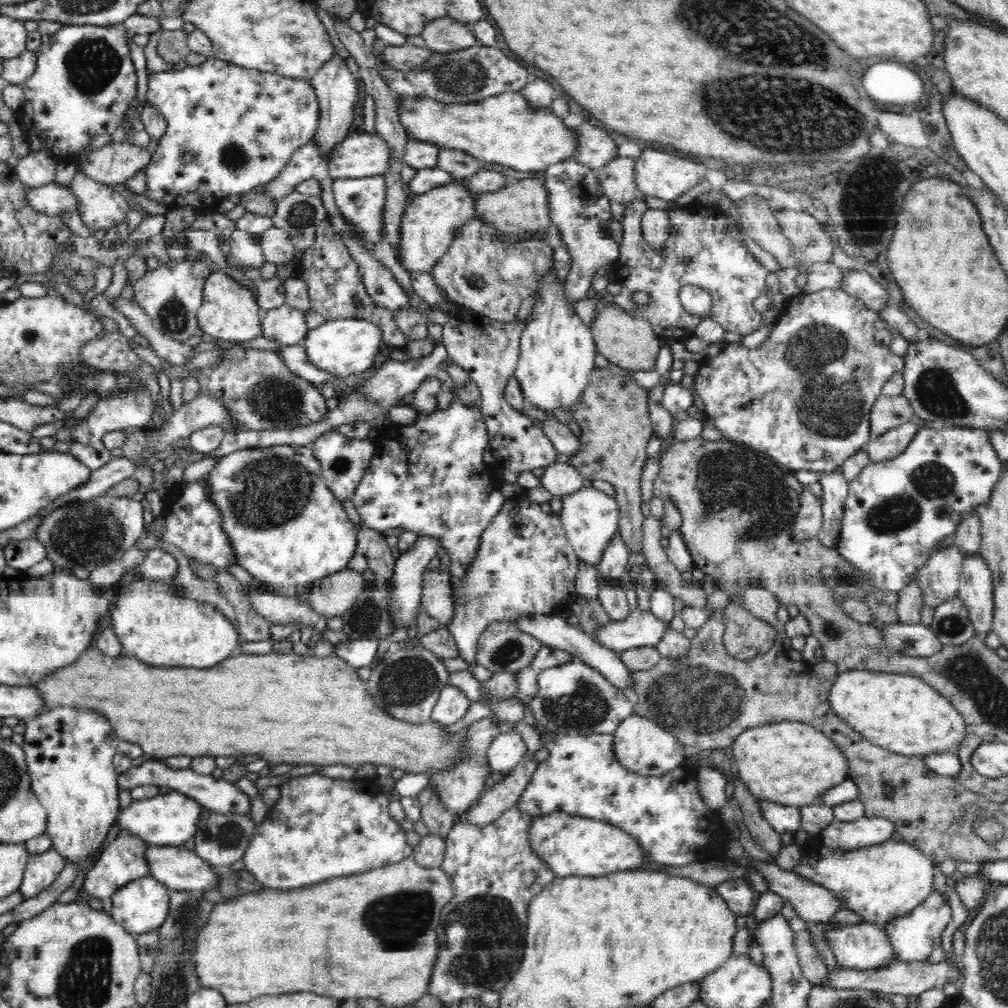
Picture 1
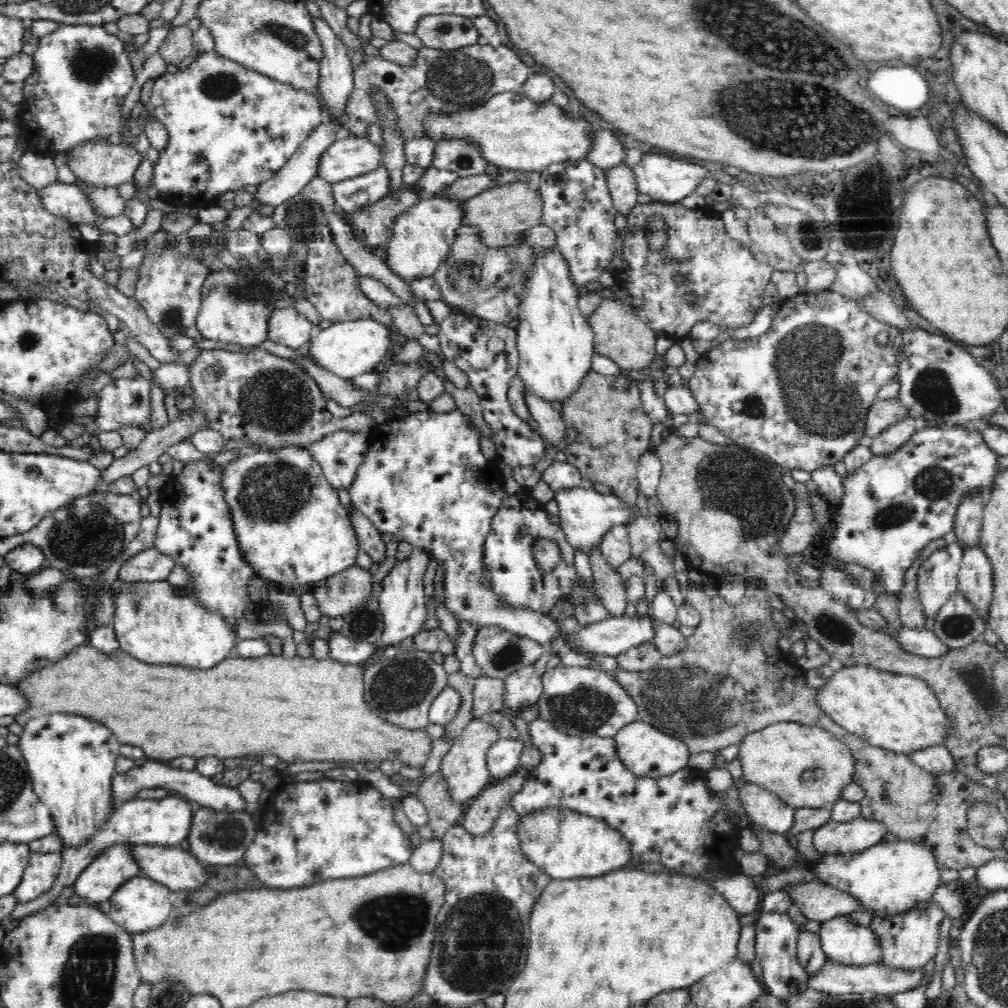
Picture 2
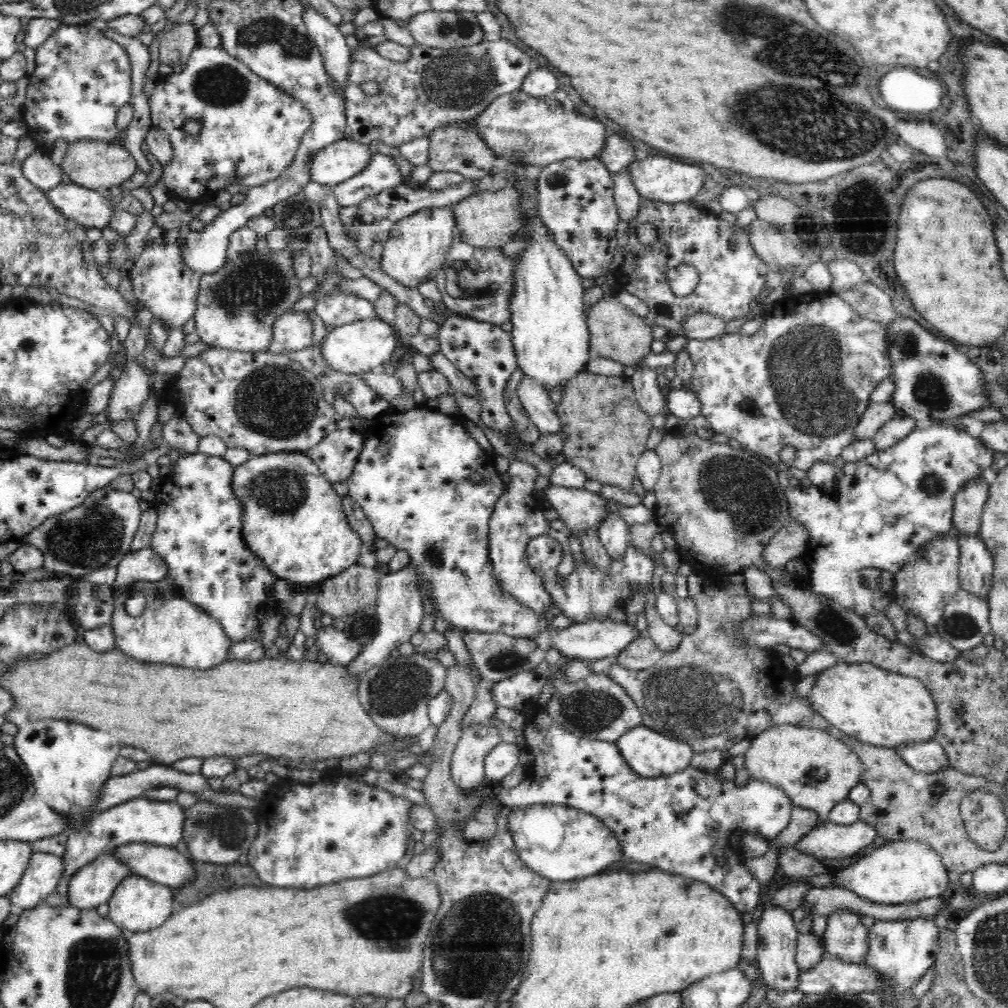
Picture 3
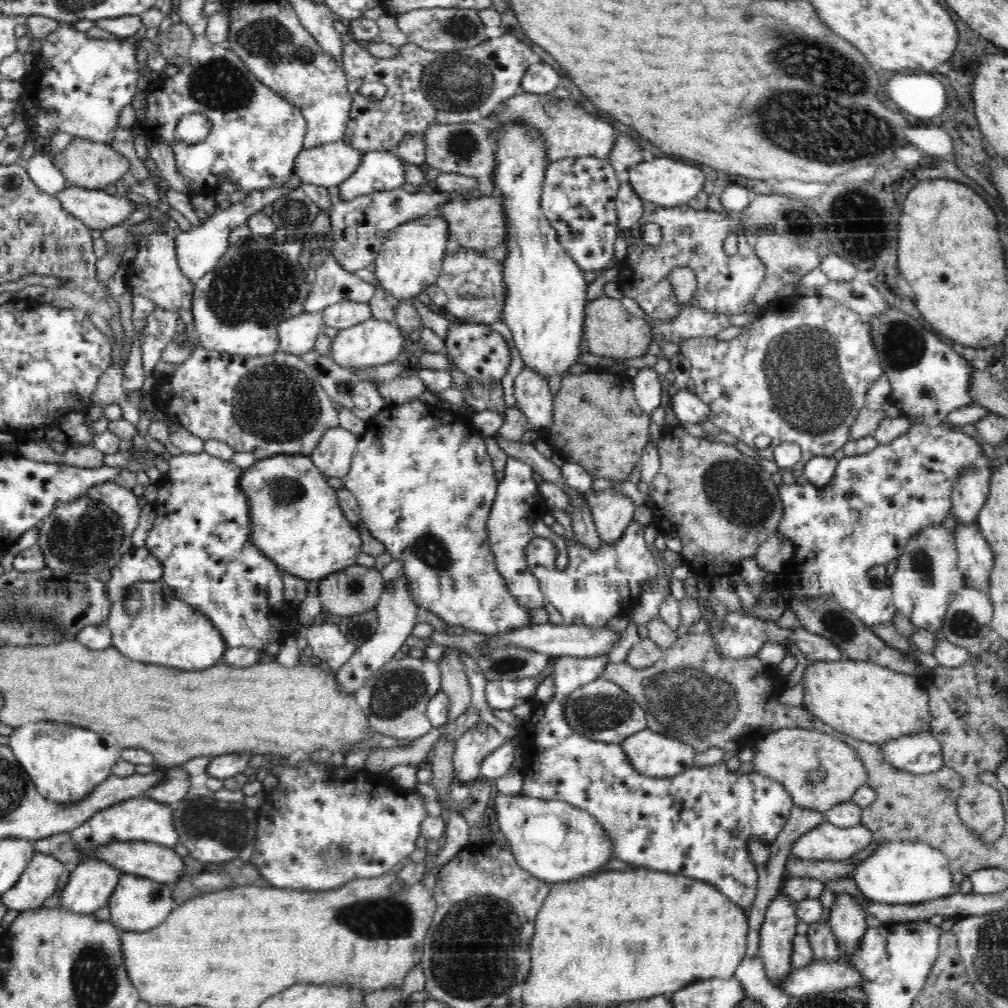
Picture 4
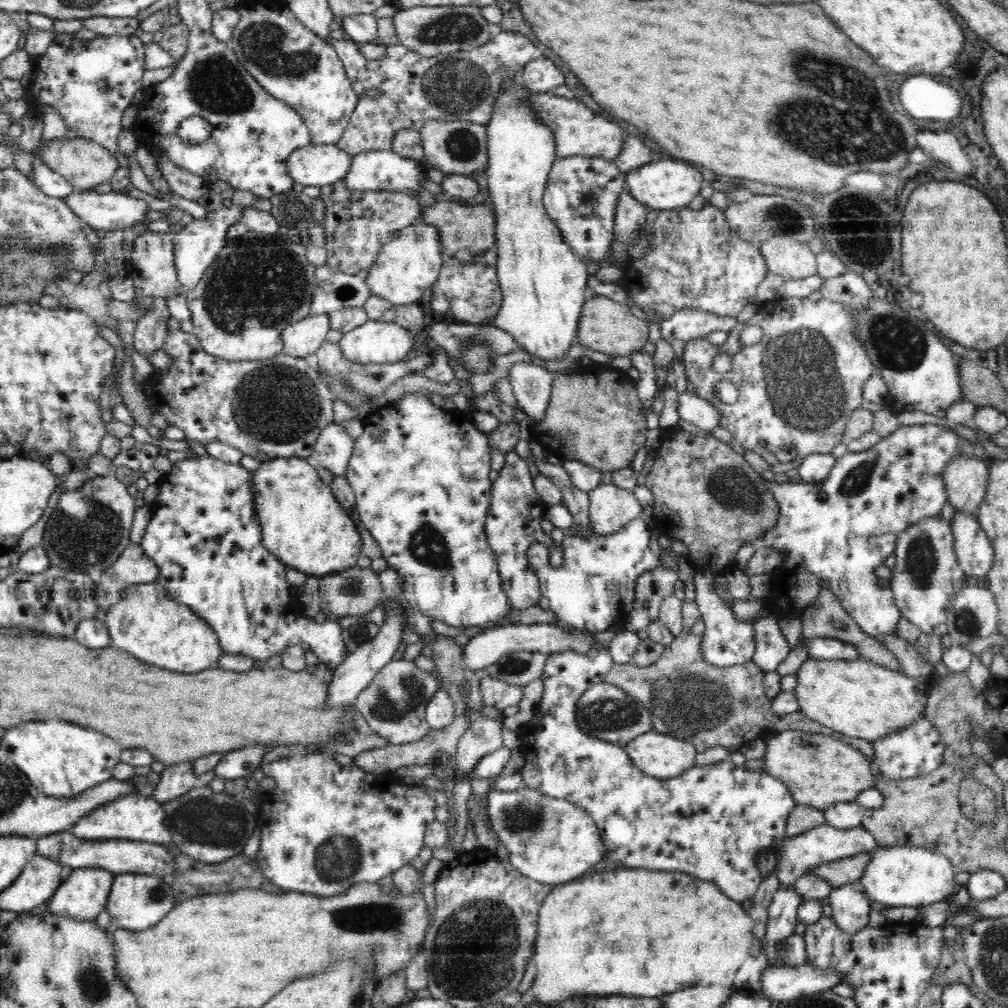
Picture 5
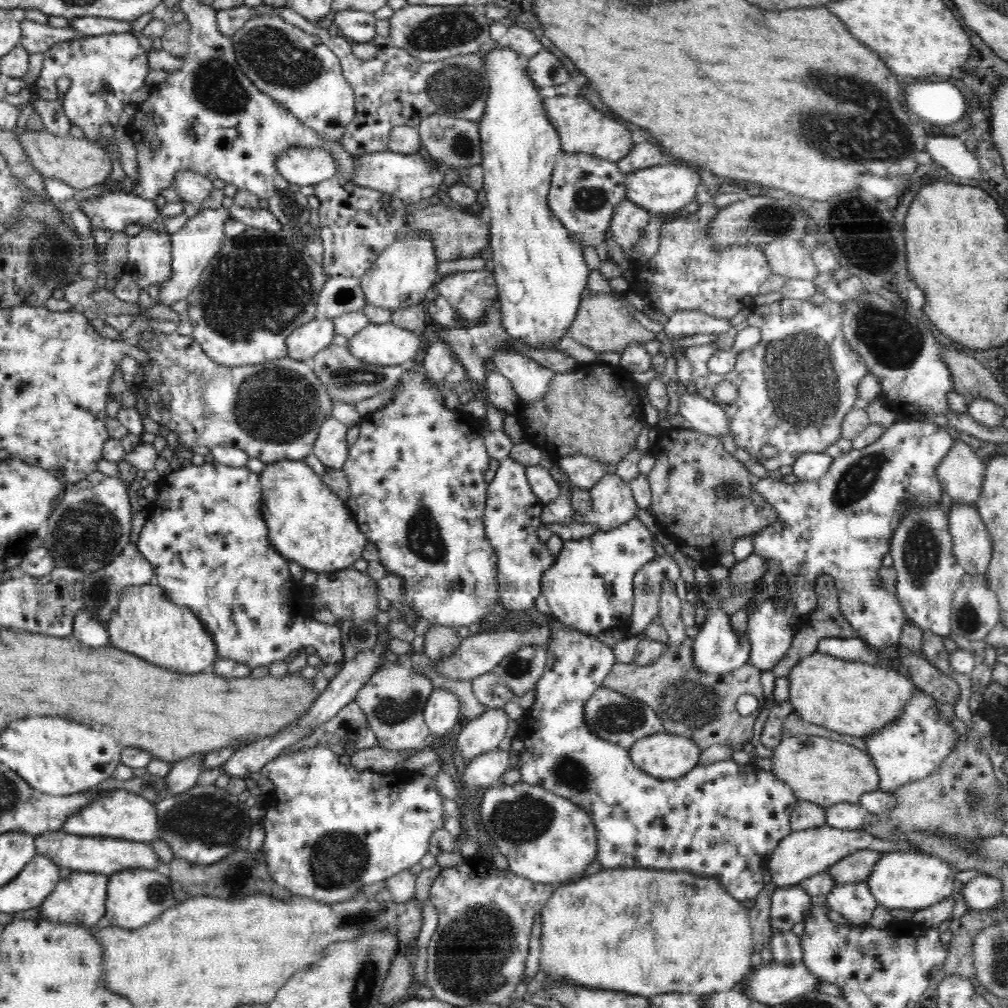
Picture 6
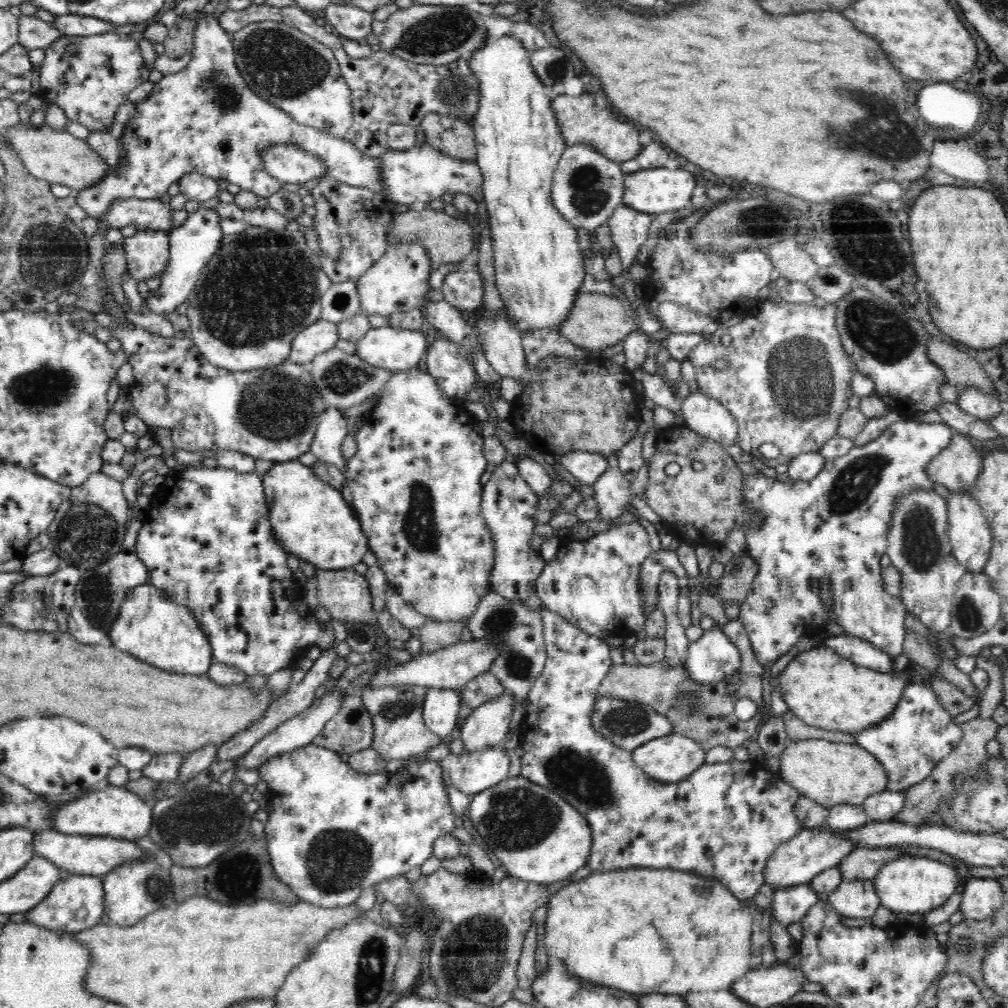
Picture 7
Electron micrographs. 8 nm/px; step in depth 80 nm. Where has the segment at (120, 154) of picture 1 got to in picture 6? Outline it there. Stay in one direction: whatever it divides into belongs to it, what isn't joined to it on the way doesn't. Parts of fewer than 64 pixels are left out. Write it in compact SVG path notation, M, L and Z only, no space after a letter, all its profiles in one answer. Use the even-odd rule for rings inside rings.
M28 128L19 132L17 138L32 162L32 167L42 177L62 180L78 191L107 184L114 174L110 154L89 139L76 139L70 134L58 136L48 133L46 129L32 131Z

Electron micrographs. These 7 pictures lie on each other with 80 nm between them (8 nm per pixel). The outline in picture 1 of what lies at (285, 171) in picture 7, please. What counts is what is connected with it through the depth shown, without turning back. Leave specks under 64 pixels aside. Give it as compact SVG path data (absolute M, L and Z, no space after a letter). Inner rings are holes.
M355 131L349 134L336 146L332 158L328 160L328 177L332 181L340 178L368 178L376 174L388 174L388 166L392 160L392 149L377 133L370 135L363 131Z

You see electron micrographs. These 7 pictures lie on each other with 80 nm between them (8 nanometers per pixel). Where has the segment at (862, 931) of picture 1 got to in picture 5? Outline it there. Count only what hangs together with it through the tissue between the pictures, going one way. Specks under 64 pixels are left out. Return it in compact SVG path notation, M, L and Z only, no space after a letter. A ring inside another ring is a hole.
M847 884L834 888L827 897L832 907L832 920L840 930L854 934L869 926L870 899L859 884Z

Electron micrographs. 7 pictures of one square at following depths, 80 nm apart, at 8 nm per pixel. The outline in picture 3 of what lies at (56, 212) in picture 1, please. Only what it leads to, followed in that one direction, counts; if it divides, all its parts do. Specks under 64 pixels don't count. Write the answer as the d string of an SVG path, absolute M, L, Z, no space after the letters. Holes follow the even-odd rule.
M71 182L60 184L46 194L63 216L86 228L103 230L121 208L121 205L113 206L104 191L94 191Z

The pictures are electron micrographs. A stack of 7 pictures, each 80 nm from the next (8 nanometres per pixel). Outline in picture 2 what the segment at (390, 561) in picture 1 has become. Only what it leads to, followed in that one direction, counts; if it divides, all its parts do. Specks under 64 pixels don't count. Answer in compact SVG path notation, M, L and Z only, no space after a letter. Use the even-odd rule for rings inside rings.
M354 506L349 510L349 519L358 539L359 550L364 551L374 563L384 561L387 558L386 543L382 541L381 532Z

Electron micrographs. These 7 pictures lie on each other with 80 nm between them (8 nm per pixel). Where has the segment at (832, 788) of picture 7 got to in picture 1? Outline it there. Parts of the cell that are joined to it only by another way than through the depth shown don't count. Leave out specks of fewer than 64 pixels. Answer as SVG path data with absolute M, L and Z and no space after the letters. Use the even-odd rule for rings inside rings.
M800 721L748 728L738 734L730 748L738 776L752 795L786 806L820 805L824 792L842 784L848 776L848 764L841 748L821 730Z

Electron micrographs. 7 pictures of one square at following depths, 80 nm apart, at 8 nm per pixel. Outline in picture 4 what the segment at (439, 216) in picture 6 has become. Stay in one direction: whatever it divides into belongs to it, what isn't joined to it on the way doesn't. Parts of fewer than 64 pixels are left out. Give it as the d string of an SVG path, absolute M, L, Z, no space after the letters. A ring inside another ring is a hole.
M500 195L482 196L469 201L458 198L448 204L442 204L436 210L440 210L440 217L448 223L450 249L463 246L478 251L488 251L505 241L508 227L504 217L504 201Z

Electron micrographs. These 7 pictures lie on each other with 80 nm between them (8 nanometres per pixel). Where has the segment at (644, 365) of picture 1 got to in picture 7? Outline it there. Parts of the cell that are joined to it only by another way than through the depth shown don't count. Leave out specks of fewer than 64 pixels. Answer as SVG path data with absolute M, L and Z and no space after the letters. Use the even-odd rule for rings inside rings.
M579 293L568 316L557 326L557 331L576 346L591 350L603 350L608 346L623 342L631 332L640 331L639 327L638 321L628 315L620 300L606 294Z

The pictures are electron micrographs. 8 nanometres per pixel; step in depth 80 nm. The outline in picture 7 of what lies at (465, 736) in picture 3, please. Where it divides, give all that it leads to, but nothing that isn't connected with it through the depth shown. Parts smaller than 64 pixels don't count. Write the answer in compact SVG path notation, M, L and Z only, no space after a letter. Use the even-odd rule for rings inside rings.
M506 693L477 706L460 723L463 747L469 752L476 752L501 746L502 740L508 736L514 706L518 703L512 694Z

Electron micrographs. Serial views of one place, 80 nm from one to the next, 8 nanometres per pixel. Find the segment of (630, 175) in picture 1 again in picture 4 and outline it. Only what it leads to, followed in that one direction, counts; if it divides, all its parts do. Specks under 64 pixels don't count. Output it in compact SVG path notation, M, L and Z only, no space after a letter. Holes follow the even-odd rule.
M619 174L621 183L616 194L615 208L617 209L618 223L620 229L628 231L640 222L643 216L644 201L634 193L627 174Z

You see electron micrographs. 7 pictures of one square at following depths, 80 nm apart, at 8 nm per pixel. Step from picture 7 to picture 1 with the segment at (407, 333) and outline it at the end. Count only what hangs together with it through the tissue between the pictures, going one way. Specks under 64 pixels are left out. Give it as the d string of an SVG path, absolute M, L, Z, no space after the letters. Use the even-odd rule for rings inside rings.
M336 318L336 320L326 320L317 328L308 330L302 344L306 347L308 359L314 365L338 377L358 375L368 370L374 364L374 358L384 342L382 331L376 323L359 318Z

